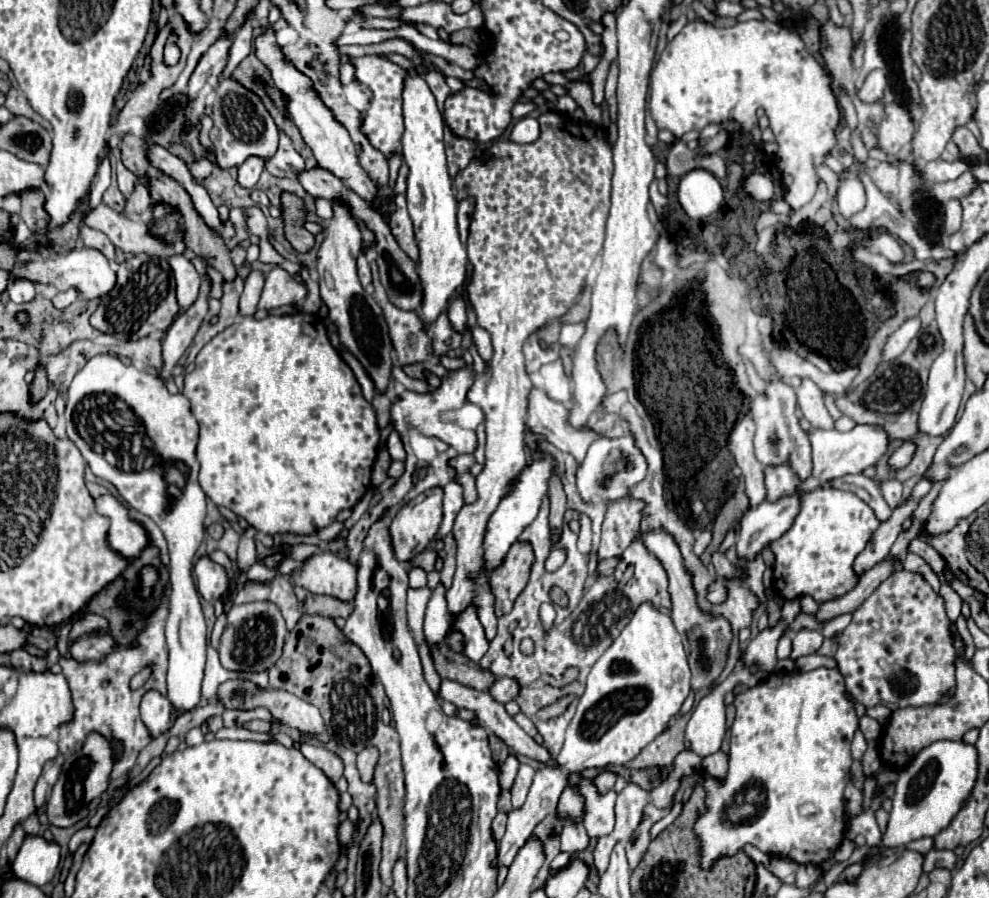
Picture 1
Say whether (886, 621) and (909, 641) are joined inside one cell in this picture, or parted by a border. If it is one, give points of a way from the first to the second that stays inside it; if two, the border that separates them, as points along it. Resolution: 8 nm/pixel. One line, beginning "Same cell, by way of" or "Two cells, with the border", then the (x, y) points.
Same cell, by way of (898, 630)

